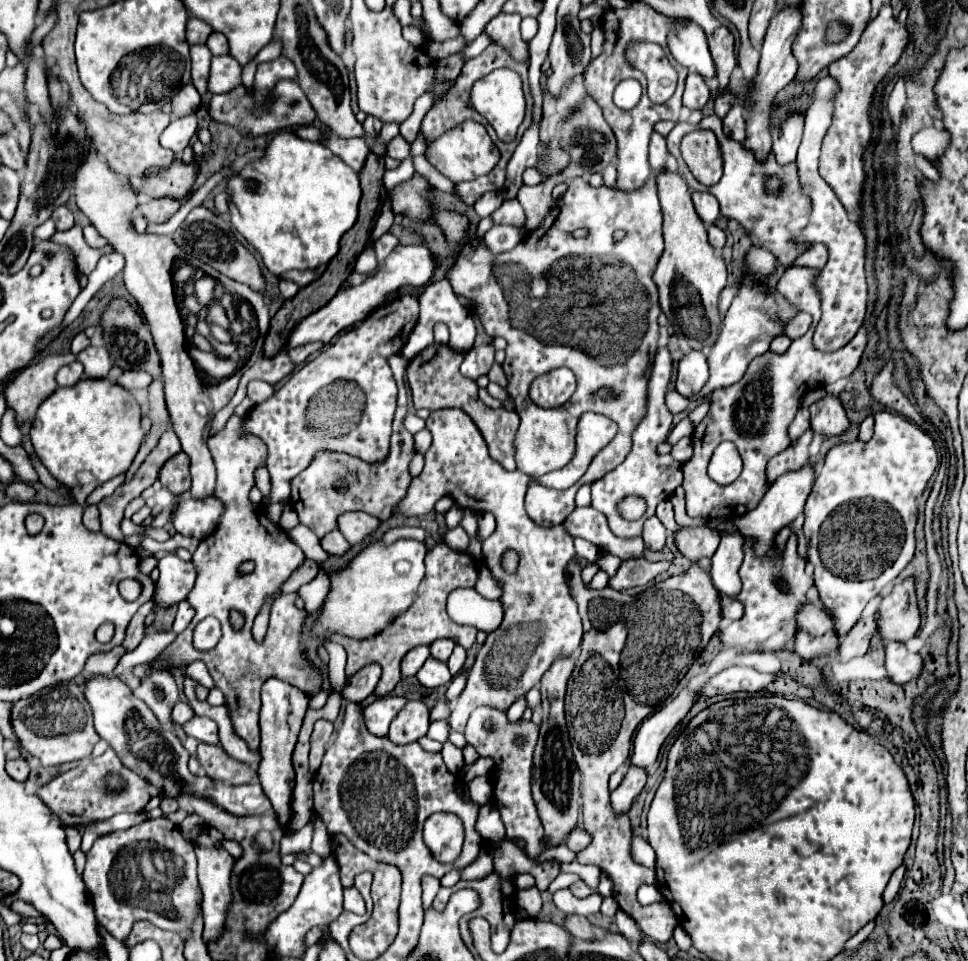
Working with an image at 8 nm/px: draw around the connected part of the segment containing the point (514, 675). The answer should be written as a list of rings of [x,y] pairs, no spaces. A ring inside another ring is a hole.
[[[436,410],[428,416],[426,428],[432,434],[432,446],[424,454],[424,470],[420,476],[412,478],[398,510],[404,516],[424,516],[432,512],[434,504],[444,496],[452,496],[454,500],[456,496],[472,496],[472,510],[492,512],[496,516],[496,532],[482,542],[482,558],[494,578],[504,582],[504,594],[500,598],[504,604],[504,620],[498,630],[488,634],[470,670],[466,688],[450,714],[452,730],[464,732],[476,706],[490,704],[508,710],[518,696],[538,686],[556,658],[570,656],[580,646],[582,622],[566,582],[566,566],[576,552],[572,536],[562,524],[540,528],[528,518],[524,512],[524,494],[532,478],[518,470],[506,470],[492,460],[480,430],[464,410]],[[508,550],[516,550],[520,556],[514,574],[502,568],[502,554]]]

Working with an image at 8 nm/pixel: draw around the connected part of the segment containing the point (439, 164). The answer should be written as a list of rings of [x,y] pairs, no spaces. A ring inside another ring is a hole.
[[[466,120],[464,124],[458,124],[456,128],[444,132],[444,136],[436,138],[436,142],[432,142],[426,150],[426,160],[452,182],[464,182],[488,174],[498,164],[500,150],[496,148],[496,144],[492,142],[482,124]]]

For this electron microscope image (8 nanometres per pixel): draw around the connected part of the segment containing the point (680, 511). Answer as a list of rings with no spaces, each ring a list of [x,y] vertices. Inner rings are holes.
[[[682,486],[678,487],[670,496],[673,505],[675,520],[680,526],[696,526],[696,524],[708,524],[708,520],[692,520],[686,513],[685,493]]]

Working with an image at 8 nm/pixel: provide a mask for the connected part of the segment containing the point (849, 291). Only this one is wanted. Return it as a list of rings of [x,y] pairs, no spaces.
[[[832,76],[820,78],[814,90],[814,102],[806,112],[804,124],[804,138],[798,150],[798,176],[802,192],[810,198],[810,222],[808,226],[796,236],[796,244],[824,244],[828,248],[828,262],[820,270],[816,278],[816,292],[820,296],[822,318],[814,332],[814,348],[822,352],[834,352],[846,346],[862,326],[868,302],[868,286],[864,274],[864,234],[858,224],[854,224],[846,212],[846,208],[836,198],[834,190],[822,180],[818,174],[818,156],[822,138],[832,122],[832,96],[836,92],[836,80]]]

